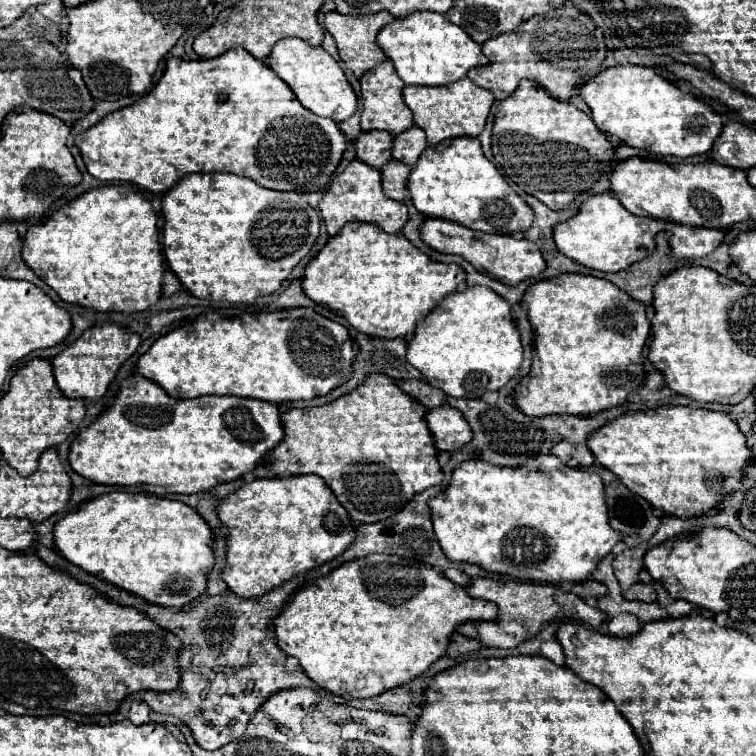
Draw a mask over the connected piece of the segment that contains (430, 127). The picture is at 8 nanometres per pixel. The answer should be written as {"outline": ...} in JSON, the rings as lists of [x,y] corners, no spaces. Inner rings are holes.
{"outline":[[[463,77],[455,85],[445,85],[441,89],[427,89],[427,87],[415,87],[407,85],[403,89],[403,99],[407,107],[413,111],[415,125],[419,125],[427,133],[429,145],[439,145],[447,139],[455,137],[477,137],[487,121],[487,115],[491,111],[491,105],[495,101],[493,93],[477,87],[471,79]]]}

